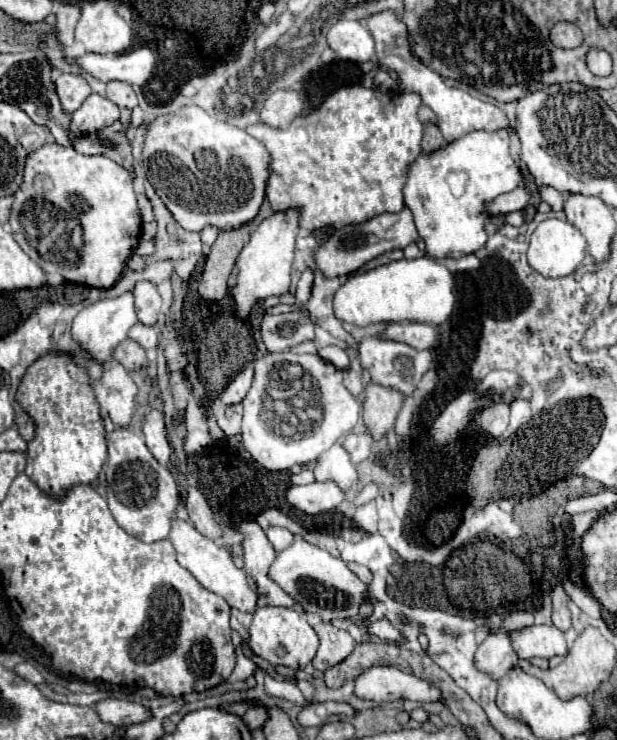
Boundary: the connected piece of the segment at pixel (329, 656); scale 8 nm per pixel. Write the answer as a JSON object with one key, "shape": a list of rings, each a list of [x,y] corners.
{"shape":[[[317,623],[315,631],[319,635],[319,649],[313,659],[317,671],[327,671],[331,665],[347,659],[355,647],[353,637],[335,623]]]}

